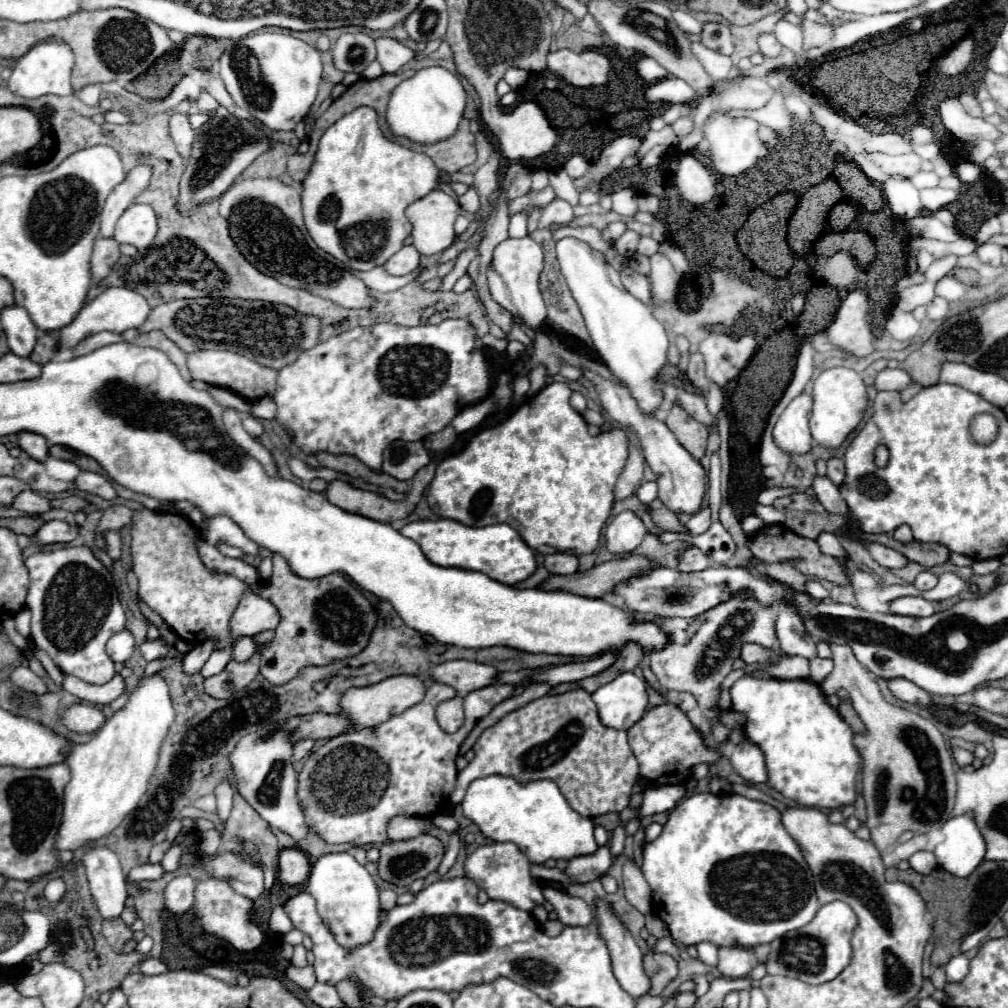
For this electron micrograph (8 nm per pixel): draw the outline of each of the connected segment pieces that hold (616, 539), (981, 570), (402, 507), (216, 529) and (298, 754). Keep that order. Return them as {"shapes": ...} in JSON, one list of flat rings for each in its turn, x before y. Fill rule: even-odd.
{"shapes":[[[621,511,607,525,607,549,611,553,631,553,645,537,647,529,633,511]],[[983,559,983,561,975,561,973,563,973,573,977,575,985,575,985,573,995,573,999,569,999,559]],[[429,463,427,467,417,471,417,475,411,481,411,489,403,501,389,501,387,497,379,493,357,489,339,479,329,483,325,495,333,505,339,505,345,511,353,511,353,513,371,517,375,521,391,523,397,519,405,519,417,507,423,495,423,489,431,483,433,475,435,475,435,463]],[[213,517,207,521,209,521,209,529,207,529,205,539,211,545,227,543,227,545,239,547,245,555,259,555,259,545,253,543,251,539,247,539,243,535,243,531,229,517]],[[301,739,301,741,297,741,297,743,295,743,295,749,293,749,293,757,295,757,295,761,305,759,305,757,311,753,313,745,315,745,313,739]]]}

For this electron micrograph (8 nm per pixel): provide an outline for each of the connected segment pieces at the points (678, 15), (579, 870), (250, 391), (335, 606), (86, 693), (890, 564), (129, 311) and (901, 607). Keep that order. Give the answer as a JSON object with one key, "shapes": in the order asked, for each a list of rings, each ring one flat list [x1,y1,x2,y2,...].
{"shapes":[[[675,9,673,11,673,19,675,19,675,23,683,29,683,31,687,31,687,33,701,33,701,23,699,21,695,21,687,11,681,11,681,9]],[[603,845,593,855,579,855,569,859,565,873,573,883,587,883,607,873,609,867,611,867,611,853,609,847]],[[205,349,205,351,195,351,187,355,189,359,189,369,193,379,205,381,213,387,223,387,229,389,233,393,237,393,239,397,243,397,249,403,255,403,263,397,273,397,275,395,275,381,277,381,277,371,273,371,271,367,259,365,257,361,245,357,245,355,237,355,233,351,213,351,213,349]],[[273,555,273,575,269,583,257,583,255,593,271,601,281,615,275,639,263,649,261,661,261,675,271,685,289,683,303,667,329,665,337,659,359,655,367,647,377,623,377,611,367,593,349,577,331,573,321,579,301,579,291,573,281,555]],[[63,673,63,689,77,695,79,699,85,699,85,701,91,701,97,705,109,705,113,699,117,699,125,691,125,681,123,681,123,677,115,675,105,685,91,685,69,673]],[[863,543,863,545,869,549,871,557,873,557,879,565,883,565,883,567,887,567,887,569,901,569,901,567,905,567,905,565,909,563,909,559,907,559,905,555,889,549,889,547,881,545,881,543]],[[111,287,111,289,105,289,99,297,95,297,91,303,87,303,77,313,77,317,69,323,69,327,63,327,59,331,57,351,73,349,81,339,85,339,89,335,95,335,99,331,117,331,117,333,123,333,123,331,127,331,131,327,141,327,143,321,149,315,149,311,151,311,151,307,149,307,147,299,143,295,139,295,137,291,127,289,127,287]],[[897,597,891,601,889,611,895,615,909,615,909,617,929,617,935,613,933,601,923,597]]]}

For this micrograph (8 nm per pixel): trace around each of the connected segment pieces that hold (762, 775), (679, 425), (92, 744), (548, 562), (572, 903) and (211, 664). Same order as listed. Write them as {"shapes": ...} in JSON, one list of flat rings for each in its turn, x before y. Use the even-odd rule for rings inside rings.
{"shapes":[[[741,741,739,745,735,745,735,751,731,755,731,765,749,783,757,785,757,783,767,781,763,753,757,745,753,745,749,741]],[[673,405,673,409,667,415,667,427,675,433,677,441,695,457,701,459,707,449,707,437,709,431,703,423,695,421,691,415,687,415,679,405]],[[161,673,143,675,127,703,115,711,89,743,65,747,71,781,65,787,65,809,57,835,57,849,77,849,109,835,139,803,155,771,159,749,175,721,167,681]],[[551,553,551,555,545,555,545,567,553,575,571,575,571,573,577,573,579,563,573,553]],[[549,885,543,887,543,897,553,905,559,921,567,927,585,927,593,921,593,909,579,897,571,897]],[[231,645,227,649,223,649,223,651,213,651,211,657,207,659,207,663,203,665,201,675,203,677,211,677,211,675,221,673,225,669,225,665,229,663,229,659,231,659]]]}

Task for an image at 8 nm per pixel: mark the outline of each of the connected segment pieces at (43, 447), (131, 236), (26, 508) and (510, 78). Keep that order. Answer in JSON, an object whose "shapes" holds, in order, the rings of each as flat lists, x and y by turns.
{"shapes":[[[21,431,17,433,17,441,19,441,19,447,33,459,37,461,43,461,47,455,49,455,49,447,47,447,47,441,45,437,37,435,37,433,29,433,29,431]],[[131,205,117,221,113,239,129,243,139,251,147,249,157,235,157,215,149,205]],[[31,489,21,491,21,493,13,499,13,505,11,505,11,507,13,507,13,509,19,509,19,511,23,511,23,513,27,513,27,515,41,515,41,513,45,513,45,511,51,509,49,501,43,499,43,497,39,497,39,495,33,493]],[[509,69,507,73,505,73,505,81,509,83,509,85,513,85,513,89,519,89,519,85,523,85,525,81,527,81,527,71,521,71,521,69]]]}

